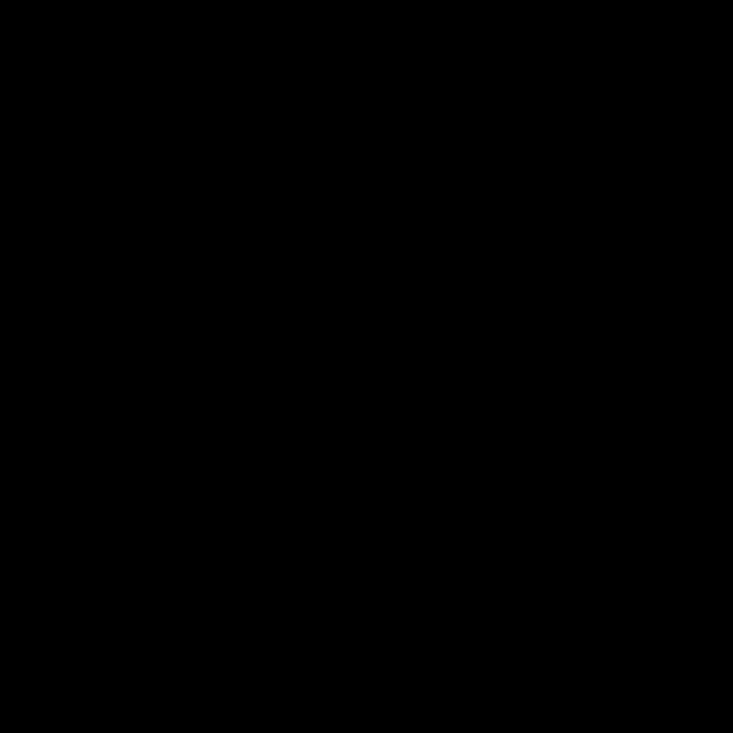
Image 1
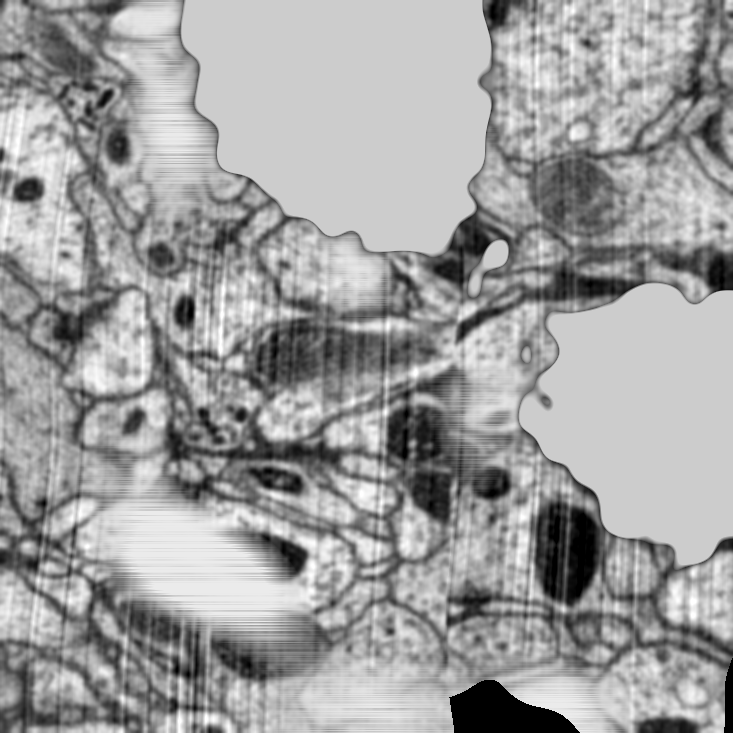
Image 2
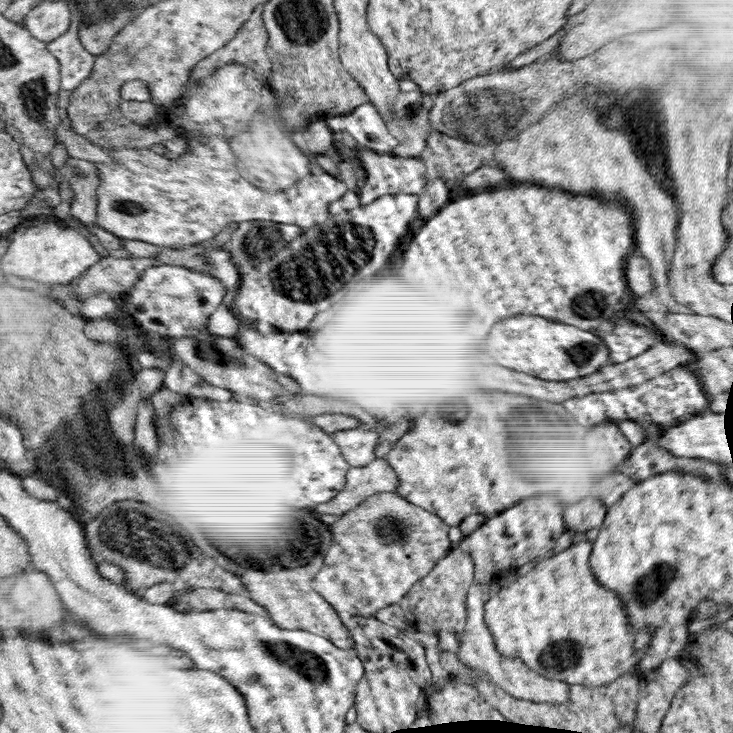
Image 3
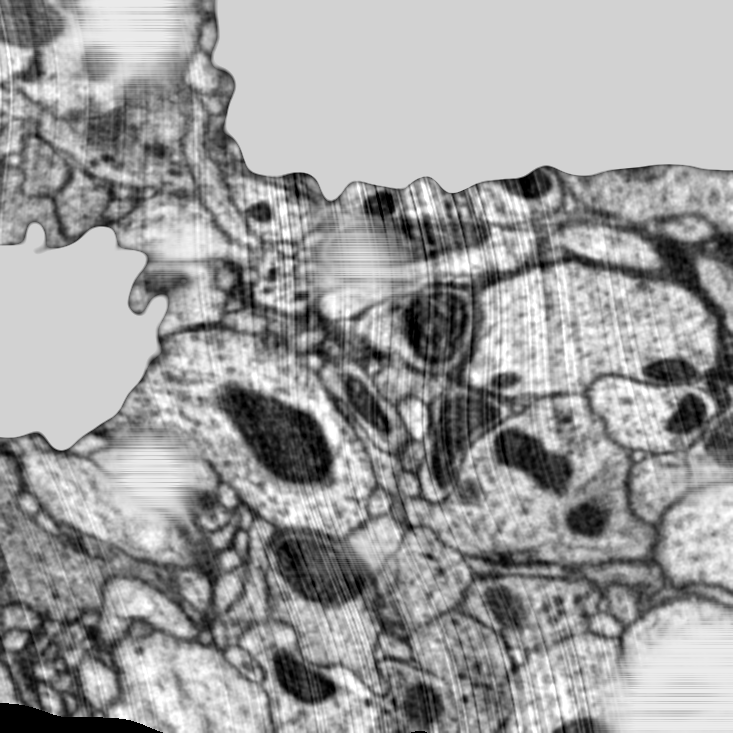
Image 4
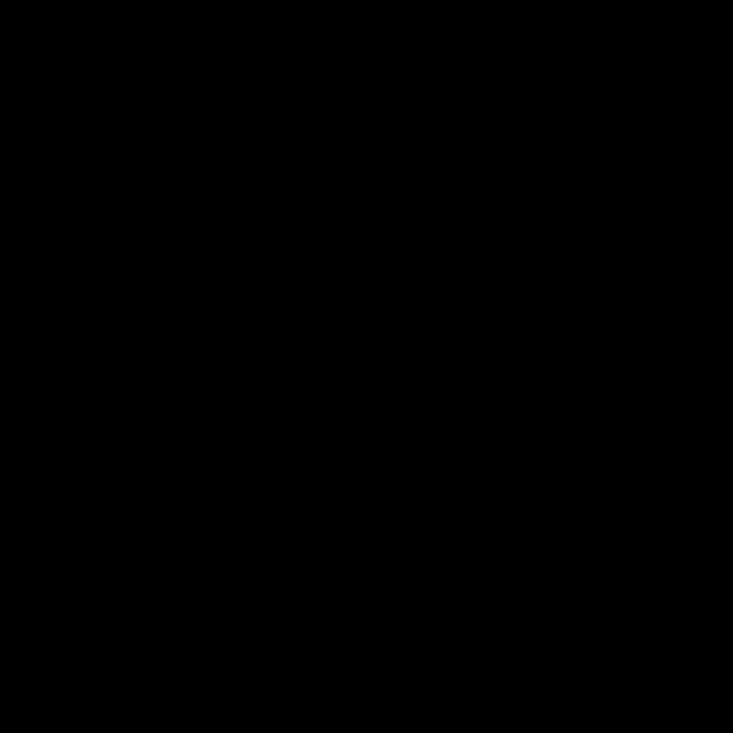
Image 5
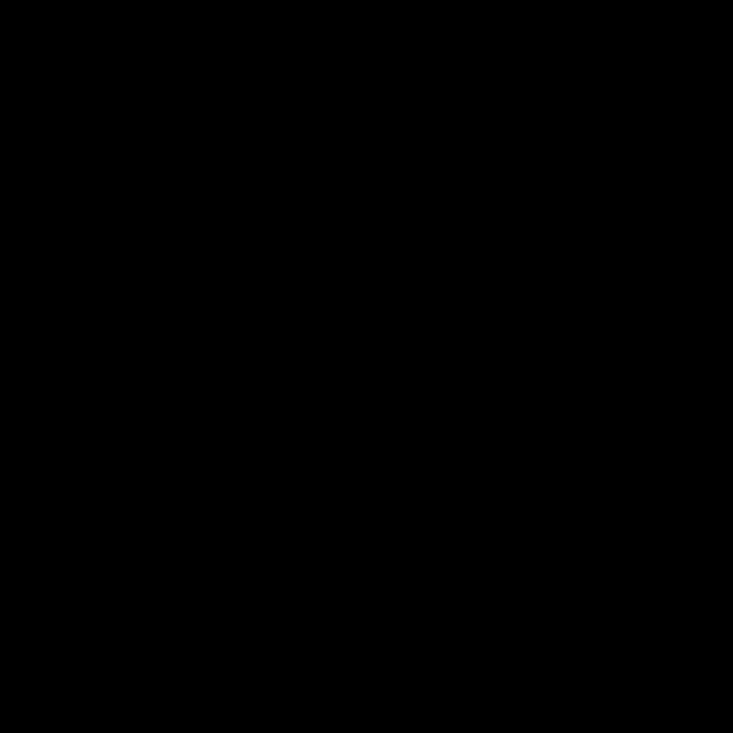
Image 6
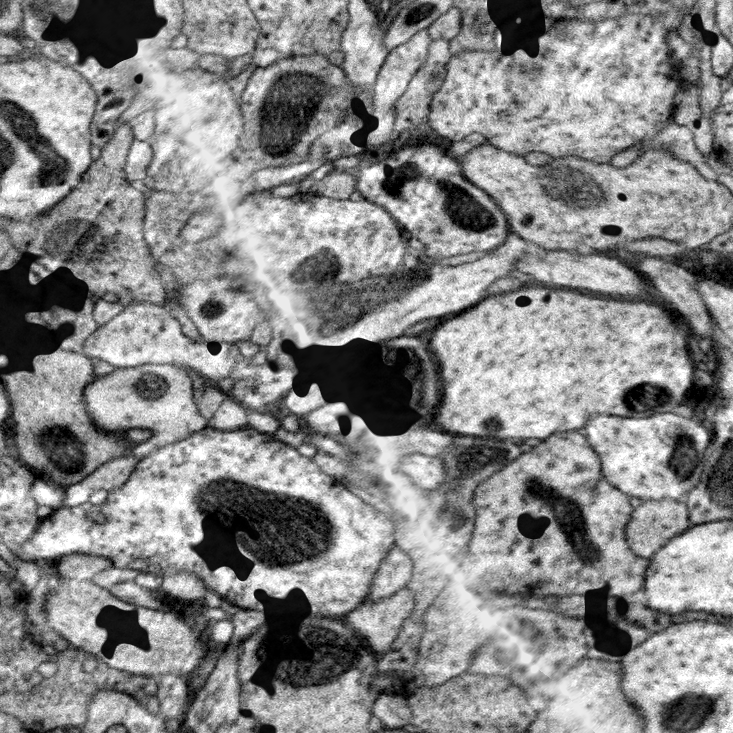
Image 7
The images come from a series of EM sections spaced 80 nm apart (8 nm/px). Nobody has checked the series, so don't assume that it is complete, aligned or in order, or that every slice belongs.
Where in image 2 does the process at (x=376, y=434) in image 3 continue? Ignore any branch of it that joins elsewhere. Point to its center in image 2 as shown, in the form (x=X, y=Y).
(x=373, y=551)

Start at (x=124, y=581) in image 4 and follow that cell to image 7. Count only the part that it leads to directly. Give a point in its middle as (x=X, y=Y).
(x=109, y=708)

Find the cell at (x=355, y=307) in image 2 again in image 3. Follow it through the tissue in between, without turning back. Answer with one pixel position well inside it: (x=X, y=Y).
(x=270, y=159)

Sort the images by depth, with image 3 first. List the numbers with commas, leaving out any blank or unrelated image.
3, 2, 4, 7

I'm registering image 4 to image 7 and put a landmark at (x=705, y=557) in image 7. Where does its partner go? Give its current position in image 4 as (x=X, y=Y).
(x=701, y=522)

